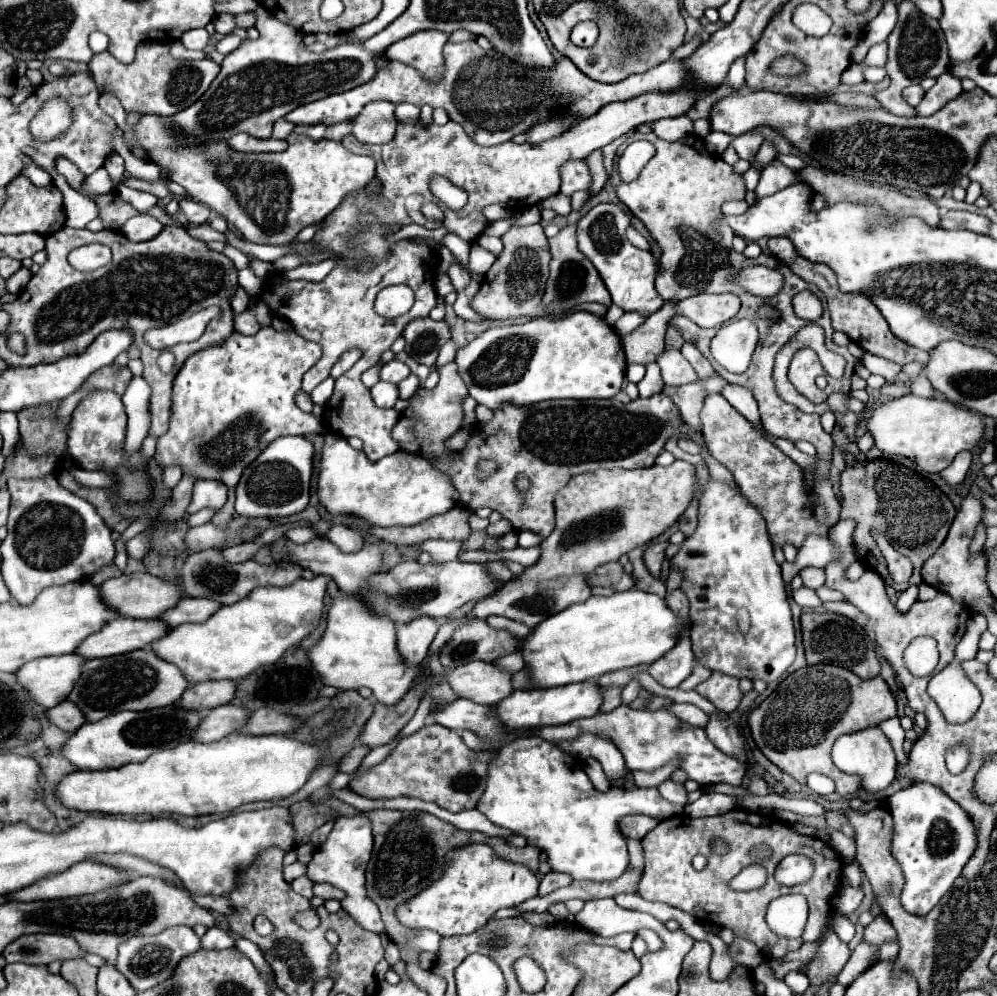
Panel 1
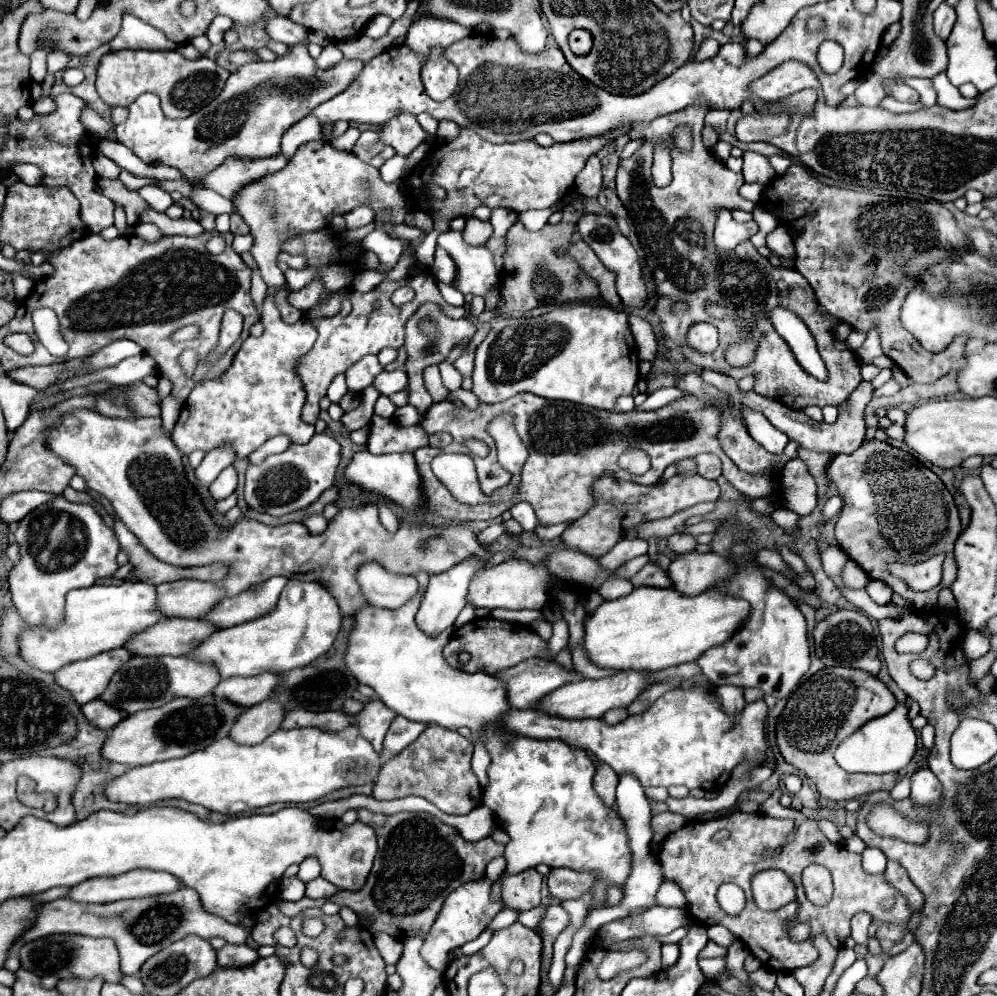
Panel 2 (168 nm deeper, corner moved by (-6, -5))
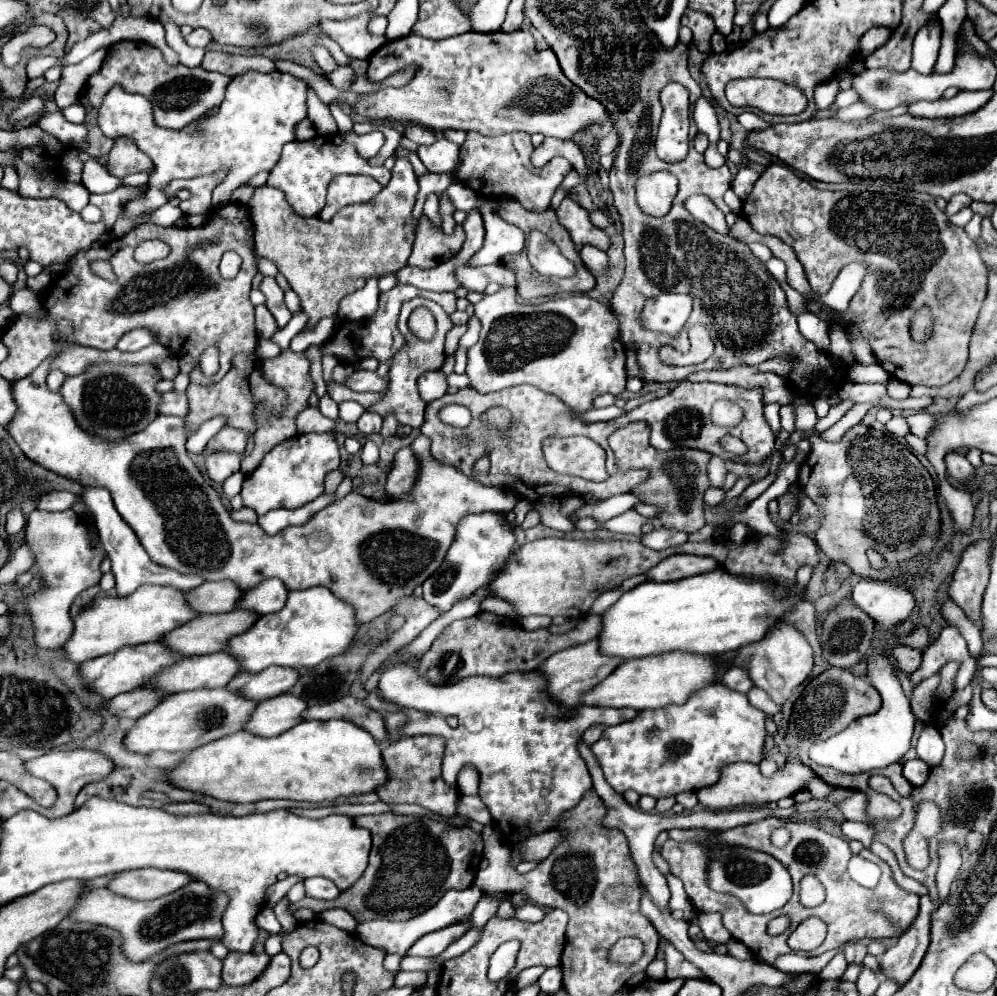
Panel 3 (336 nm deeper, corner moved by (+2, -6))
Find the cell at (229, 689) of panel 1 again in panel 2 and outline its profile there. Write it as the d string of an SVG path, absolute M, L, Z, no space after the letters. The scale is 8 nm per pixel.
M256 675L252 679L224 679L216 685L216 691L212 695L216 699L226 699L238 707L252 707L260 701L266 701L272 689L276 687L276 675Z

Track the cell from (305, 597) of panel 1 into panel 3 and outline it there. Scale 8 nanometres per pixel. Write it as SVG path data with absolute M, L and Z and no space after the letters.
M312 586L306 590L292 590L286 606L280 612L260 616L254 628L232 638L228 654L238 658L242 670L246 672L260 672L268 666L312 668L326 658L346 652L358 628L360 624L352 604L336 598L324 586Z

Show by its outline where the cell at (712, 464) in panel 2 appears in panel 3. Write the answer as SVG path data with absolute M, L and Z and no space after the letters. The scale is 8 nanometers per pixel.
M714 456L710 460L710 466L708 466L708 476L710 476L710 484L712 486L718 486L722 488L724 486L724 478L726 478L726 464L720 456Z

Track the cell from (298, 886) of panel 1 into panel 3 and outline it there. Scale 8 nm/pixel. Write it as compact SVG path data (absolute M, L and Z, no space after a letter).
M308 878L308 880L304 880L304 886L306 886L306 894L310 898L334 900L336 896L340 896L338 886L328 878Z

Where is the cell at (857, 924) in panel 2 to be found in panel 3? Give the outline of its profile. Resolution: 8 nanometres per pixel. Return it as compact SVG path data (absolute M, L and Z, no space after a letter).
M850 942L844 950L844 956L848 960L848 964L864 964L864 956L866 956L866 946L862 942Z

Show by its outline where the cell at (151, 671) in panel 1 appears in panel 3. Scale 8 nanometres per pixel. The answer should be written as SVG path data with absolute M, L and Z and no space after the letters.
M228 652L190 656L166 668L154 680L154 688L160 688L164 692L224 688L238 672L240 672L240 664L236 664L236 660L228 656Z

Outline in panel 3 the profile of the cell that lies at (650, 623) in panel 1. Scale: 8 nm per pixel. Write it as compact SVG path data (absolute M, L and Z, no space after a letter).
M712 570L706 574L696 574L686 580L672 582L644 582L630 592L626 592L604 616L604 630L600 632L600 650L610 656L618 656L624 660L664 654L672 650L698 652L710 656L722 656L726 652L738 650L744 644L758 642L766 636L768 628L782 620L786 612L794 610L796 602L804 596L806 588L800 590L798 582L780 582L770 576L742 576L730 574L726 570Z

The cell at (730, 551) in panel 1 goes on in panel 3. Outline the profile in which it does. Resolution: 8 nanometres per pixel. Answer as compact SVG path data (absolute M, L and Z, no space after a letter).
M778 622L768 630L768 634L758 644L748 644L740 648L734 664L748 666L750 678L754 680L754 684L766 690L776 704L784 704L792 696L792 692L812 674L814 650L794 626Z

